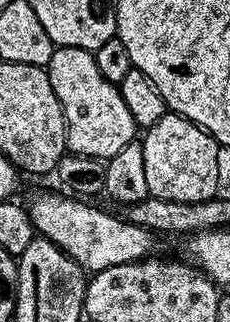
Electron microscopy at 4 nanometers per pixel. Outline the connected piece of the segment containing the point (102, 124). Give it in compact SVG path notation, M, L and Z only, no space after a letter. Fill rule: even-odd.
M67 45L55 48L45 70L52 83L52 91L56 91L56 99L60 99L62 104L69 152L109 159L120 151L120 147L135 140L136 126L128 106L124 104L117 85L100 75L100 67L96 67L91 50Z

